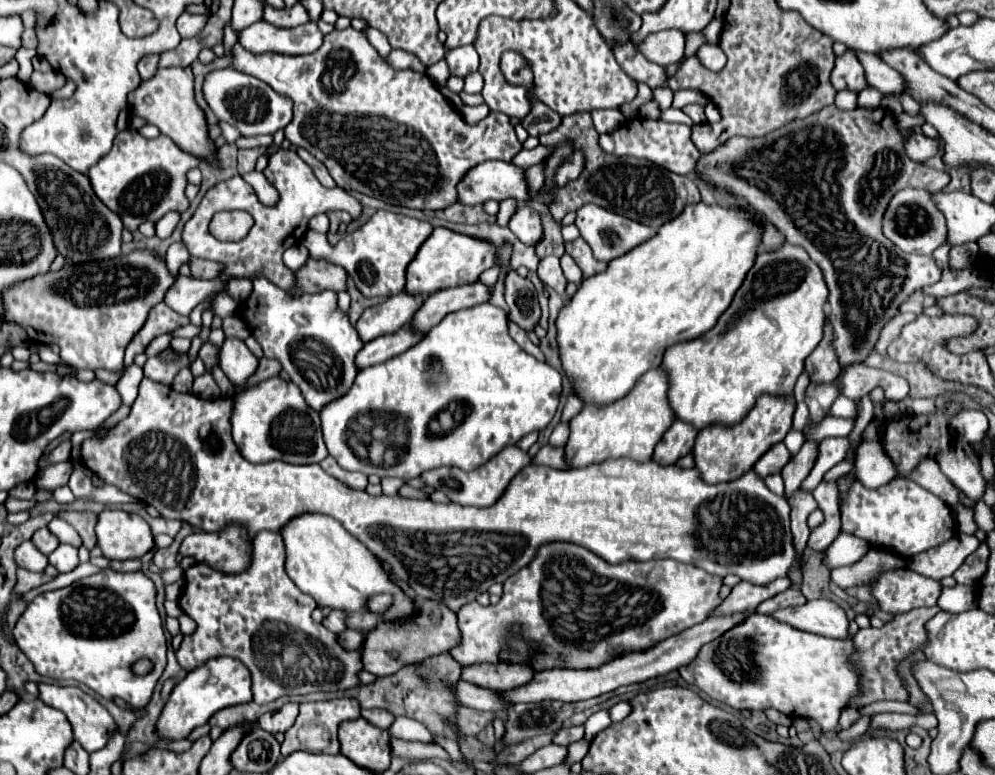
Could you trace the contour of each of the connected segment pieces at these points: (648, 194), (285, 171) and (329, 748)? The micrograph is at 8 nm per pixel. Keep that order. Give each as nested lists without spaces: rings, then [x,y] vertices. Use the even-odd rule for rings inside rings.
[[[574,113],[570,117],[562,117],[562,123],[552,133],[542,135],[540,143],[558,145],[558,149],[550,157],[546,157],[546,181],[550,181],[556,167],[574,149],[582,149],[586,153],[586,161],[588,161],[586,169],[582,171],[582,177],[578,181],[572,181],[570,185],[566,185],[558,191],[552,191],[550,213],[556,221],[560,221],[568,211],[576,211],[586,203],[596,203],[618,215],[630,217],[638,223],[658,229],[660,225],[678,217],[686,205],[700,201],[700,191],[698,191],[694,179],[670,173],[668,169],[662,169],[644,159],[614,157],[614,155],[602,153],[598,149],[598,133],[594,129],[590,113]],[[566,139],[574,141],[574,145],[570,149],[564,145]]]
[[[286,149],[274,151],[270,155],[268,167],[264,169],[264,175],[280,193],[280,201],[276,207],[264,207],[258,201],[254,189],[240,175],[232,177],[208,189],[202,203],[190,217],[190,221],[184,225],[182,241],[188,245],[188,251],[192,257],[220,261],[226,265],[226,273],[230,275],[238,275],[238,277],[252,277],[252,275],[260,277],[262,275],[286,291],[290,289],[290,277],[294,277],[294,273],[288,267],[284,267],[282,263],[282,253],[286,251],[288,243],[292,241],[292,245],[298,245],[302,241],[304,233],[308,231],[308,221],[314,215],[328,213],[328,211],[347,211],[355,220],[362,213],[362,205],[340,187],[322,189],[312,169],[296,155],[296,151],[286,151]],[[236,209],[244,209],[254,217],[254,225],[250,233],[242,241],[236,241],[236,243],[224,243],[212,237],[212,233],[208,231],[212,215],[218,211],[236,211]]]
[[[334,699],[334,701],[316,701],[316,703],[302,703],[300,715],[296,723],[286,731],[286,739],[282,743],[282,757],[288,757],[294,751],[310,751],[310,753],[328,753],[336,755],[338,745],[338,725],[344,721],[354,721],[360,717],[358,701],[354,699]]]

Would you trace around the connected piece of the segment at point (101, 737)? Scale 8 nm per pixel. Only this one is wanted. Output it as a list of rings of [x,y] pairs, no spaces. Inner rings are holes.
[[[40,683],[40,699],[62,711],[66,715],[66,719],[70,721],[72,725],[72,733],[74,733],[74,739],[80,741],[80,745],[92,753],[92,751],[98,751],[98,749],[104,749],[108,739],[118,731],[118,725],[116,721],[112,719],[112,715],[90,695],[86,695],[82,689],[78,687],[60,687],[60,685],[48,685],[48,683]]]

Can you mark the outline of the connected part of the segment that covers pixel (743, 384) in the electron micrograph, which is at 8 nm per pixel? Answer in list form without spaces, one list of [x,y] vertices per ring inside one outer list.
[[[784,243],[780,249],[774,249],[774,251],[762,251],[754,263],[754,267],[750,269],[750,273],[746,275],[742,287],[736,291],[730,307],[722,313],[722,317],[718,319],[718,323],[706,331],[702,337],[696,337],[696,339],[690,339],[690,341],[682,341],[678,345],[672,345],[670,349],[666,349],[664,353],[664,361],[662,361],[662,369],[666,369],[668,373],[668,381],[670,381],[670,391],[668,391],[668,399],[670,399],[670,405],[676,413],[678,419],[682,421],[688,421],[692,423],[696,429],[702,429],[706,425],[714,425],[714,423],[724,423],[724,425],[734,425],[738,421],[742,421],[742,417],[746,417],[746,413],[754,407],[756,399],[762,395],[762,393],[770,393],[770,395],[794,395],[794,383],[796,379],[800,377],[800,373],[804,371],[804,359],[818,347],[818,343],[822,341],[822,335],[824,335],[824,323],[826,323],[826,313],[824,313],[824,305],[828,301],[828,287],[824,283],[824,277],[822,277],[822,271],[820,267],[808,257],[806,249],[804,247],[798,247],[798,245],[790,245],[790,243]]]

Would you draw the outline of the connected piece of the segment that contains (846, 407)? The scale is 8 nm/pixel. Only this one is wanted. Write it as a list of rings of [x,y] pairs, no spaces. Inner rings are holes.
[[[844,395],[836,397],[834,405],[830,407],[830,413],[828,415],[834,415],[834,417],[844,417],[844,419],[854,419],[856,417],[856,403],[846,399]]]

